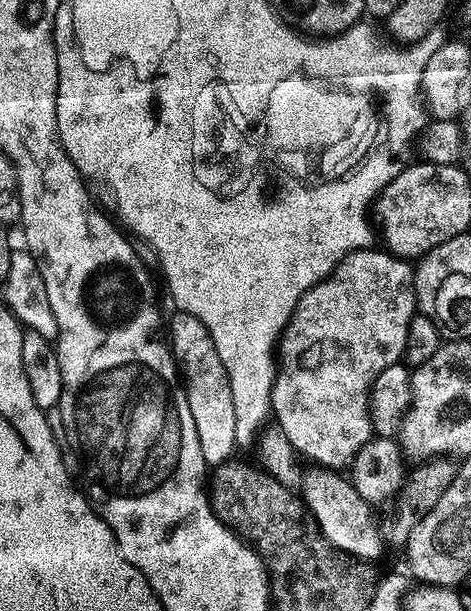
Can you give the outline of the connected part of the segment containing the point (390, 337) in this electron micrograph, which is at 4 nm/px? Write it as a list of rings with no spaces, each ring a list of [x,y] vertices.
[[[369,248],[366,250],[353,250],[341,260],[331,274],[324,278],[318,284],[314,284],[298,300],[296,310],[292,314],[291,320],[288,321],[288,327],[280,336],[278,343],[278,369],[276,379],[272,385],[272,409],[274,422],[281,426],[286,437],[290,440],[297,455],[310,458],[310,462],[317,464],[319,467],[344,468],[351,463],[352,457],[367,444],[374,431],[372,428],[372,411],[370,409],[370,395],[372,392],[372,382],[378,380],[378,376],[390,364],[401,361],[406,348],[406,336],[410,332],[410,320],[418,312],[416,305],[416,289],[414,288],[414,266],[411,261],[398,258],[394,254],[388,253],[387,249]]]

